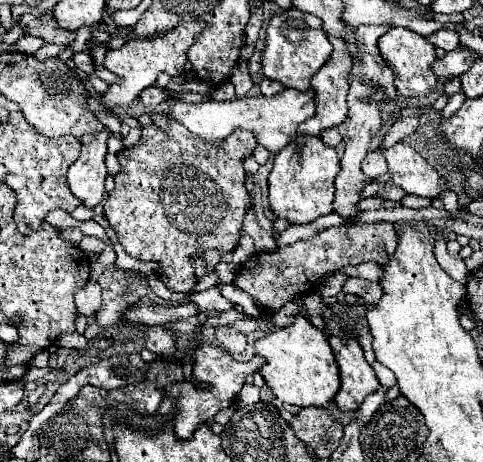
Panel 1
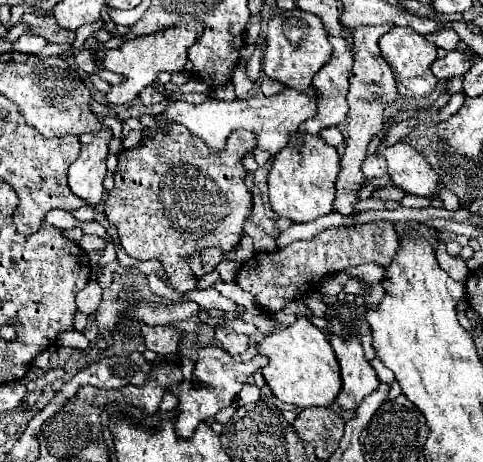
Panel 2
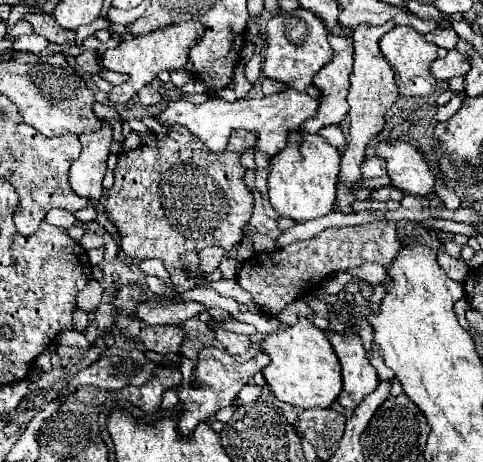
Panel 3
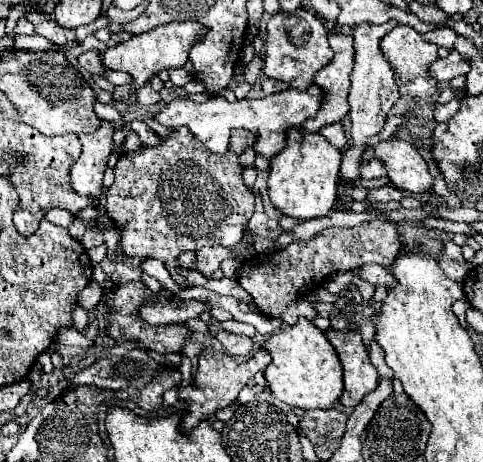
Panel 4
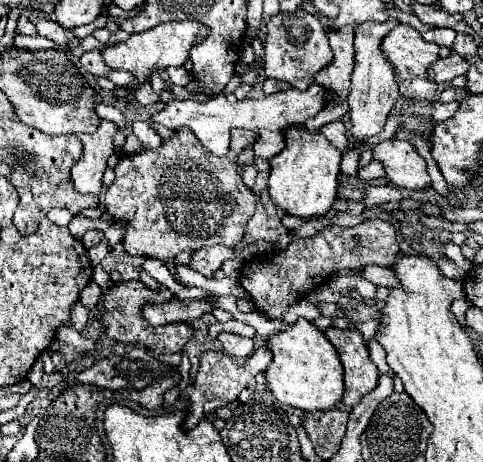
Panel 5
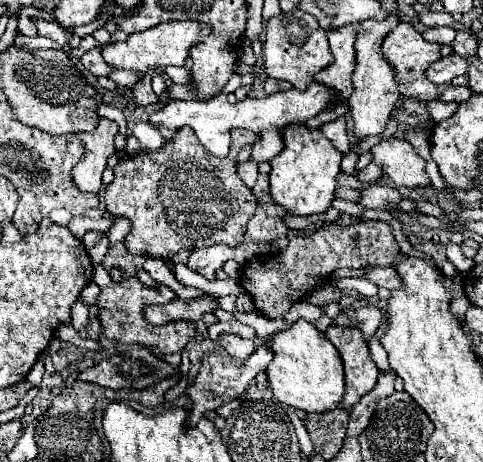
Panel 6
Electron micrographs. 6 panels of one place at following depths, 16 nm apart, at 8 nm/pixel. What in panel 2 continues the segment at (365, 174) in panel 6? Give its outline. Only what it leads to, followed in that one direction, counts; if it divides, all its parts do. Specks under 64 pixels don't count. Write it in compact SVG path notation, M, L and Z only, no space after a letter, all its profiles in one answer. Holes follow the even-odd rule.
M372 152L366 156L364 164L362 164L362 172L366 178L380 178L386 174L386 160L382 158L382 154Z

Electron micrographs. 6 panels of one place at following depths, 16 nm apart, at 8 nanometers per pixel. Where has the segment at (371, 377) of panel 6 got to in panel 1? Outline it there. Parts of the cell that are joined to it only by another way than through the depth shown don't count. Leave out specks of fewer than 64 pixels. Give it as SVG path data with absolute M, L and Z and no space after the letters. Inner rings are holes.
M332 336L328 342L332 344L332 352L340 370L340 390L334 396L334 402L342 412L356 412L362 400L380 388L376 374L364 360L358 340L340 340Z

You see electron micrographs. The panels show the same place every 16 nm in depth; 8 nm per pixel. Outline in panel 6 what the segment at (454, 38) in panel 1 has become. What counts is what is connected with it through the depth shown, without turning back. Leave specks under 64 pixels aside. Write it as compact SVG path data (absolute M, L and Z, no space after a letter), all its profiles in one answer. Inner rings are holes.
M436 26L436 28L428 28L422 36L424 36L426 42L436 42L440 46L444 46L444 44L450 46L454 42L456 30L454 28L448 28L448 26Z

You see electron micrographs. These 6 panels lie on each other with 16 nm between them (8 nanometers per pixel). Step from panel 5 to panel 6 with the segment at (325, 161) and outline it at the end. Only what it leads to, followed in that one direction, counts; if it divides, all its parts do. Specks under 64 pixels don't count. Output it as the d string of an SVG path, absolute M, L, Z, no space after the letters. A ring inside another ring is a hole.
M292 124L284 132L284 150L270 160L270 196L272 202L282 206L294 216L322 214L332 206L334 190L338 186L336 176L340 174L340 156L328 138L320 130L308 130L304 124Z

